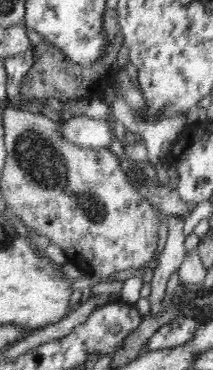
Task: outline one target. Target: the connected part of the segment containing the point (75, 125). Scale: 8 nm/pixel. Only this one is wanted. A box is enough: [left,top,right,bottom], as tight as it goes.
[65,116,112,148]

